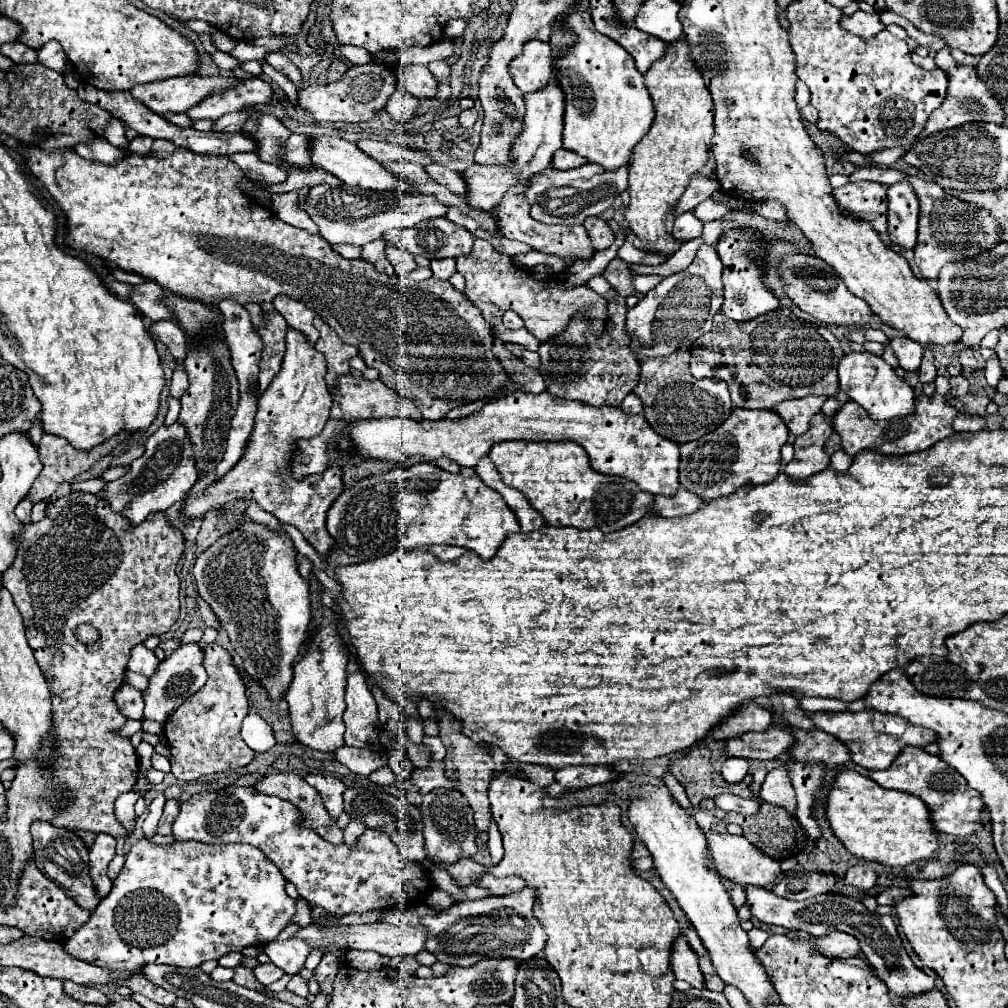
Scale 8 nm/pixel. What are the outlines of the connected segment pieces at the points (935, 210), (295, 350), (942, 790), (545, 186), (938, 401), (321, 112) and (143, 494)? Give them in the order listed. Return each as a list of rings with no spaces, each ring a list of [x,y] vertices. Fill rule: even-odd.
[[[912,176],[910,182],[920,198],[920,228],[918,242],[914,246],[914,262],[924,278],[936,280],[946,262],[958,262],[962,258],[976,256],[978,252],[986,252],[1002,242],[998,234],[998,222],[994,216],[990,216],[990,212],[956,200],[956,196],[952,196],[934,180],[920,180]]]
[[[296,330],[286,334],[286,354],[282,368],[268,390],[258,400],[256,426],[250,434],[250,446],[246,448],[240,462],[220,480],[216,480],[204,496],[190,498],[184,504],[184,514],[188,518],[204,516],[206,512],[228,504],[238,498],[254,498],[262,510],[274,514],[280,522],[290,524],[302,532],[302,536],[316,548],[316,552],[326,560],[334,548],[334,538],[326,532],[326,512],[342,492],[342,468],[338,466],[338,448],[328,446],[330,466],[322,474],[310,474],[302,480],[294,478],[290,472],[290,462],[298,452],[298,440],[318,436],[326,422],[330,420],[332,396],[326,386],[326,360],[324,356],[308,346],[306,338]]]
[[[912,746],[904,748],[888,770],[874,770],[868,776],[874,782],[878,782],[882,788],[894,788],[922,798],[932,812],[934,828],[938,832],[952,836],[972,836],[982,828],[982,816],[980,816],[984,810],[982,796],[970,790],[966,780],[958,772],[954,772],[950,764],[946,764],[938,756],[924,752],[922,748],[912,748]]]
[[[584,164],[574,170],[552,170],[540,172],[530,178],[530,188],[522,194],[522,198],[530,204],[530,216],[544,224],[562,224],[574,226],[584,224],[588,216],[600,216],[606,208],[610,208],[628,186],[628,168],[620,168],[616,172],[606,172],[598,164]]]
[[[922,394],[916,398],[914,404],[916,406],[914,406],[912,416],[902,416],[894,420],[870,420],[870,414],[860,404],[854,404],[850,400],[836,412],[832,420],[832,428],[842,436],[842,450],[850,456],[856,456],[860,450],[876,450],[888,456],[920,452],[920,450],[930,448],[938,440],[954,434],[952,422],[958,416],[958,410],[952,404],[948,404],[944,396]]]
[[[362,64],[348,68],[340,80],[332,84],[310,84],[298,90],[300,106],[314,116],[316,122],[368,122],[378,116],[382,106],[398,88],[397,78],[382,64]]]
[[[178,420],[170,426],[160,426],[146,440],[144,448],[144,456],[132,462],[130,472],[126,472],[122,478],[114,482],[108,482],[106,492],[98,494],[100,498],[110,502],[114,512],[124,514],[132,524],[144,522],[148,514],[168,510],[198,480],[194,448],[190,448],[190,436],[186,436],[186,426],[178,424]]]

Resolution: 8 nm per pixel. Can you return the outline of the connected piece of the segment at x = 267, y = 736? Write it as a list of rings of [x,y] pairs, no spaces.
[[[250,712],[242,722],[242,740],[254,752],[266,752],[274,746],[274,728],[266,718]]]

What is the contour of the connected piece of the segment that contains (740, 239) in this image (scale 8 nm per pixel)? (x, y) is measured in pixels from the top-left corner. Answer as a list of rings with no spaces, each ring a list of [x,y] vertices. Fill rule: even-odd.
[[[730,228],[726,230],[718,244],[716,250],[722,258],[724,264],[724,274],[722,274],[722,282],[724,282],[724,304],[722,304],[722,312],[732,318],[732,320],[752,320],[760,314],[766,314],[770,310],[778,310],[780,308],[780,300],[774,296],[774,292],[760,282],[764,278],[764,258],[768,252],[768,242],[766,238],[754,230],[754,228]]]

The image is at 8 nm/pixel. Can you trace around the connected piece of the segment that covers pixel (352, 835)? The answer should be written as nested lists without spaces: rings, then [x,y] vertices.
[[[350,820],[350,824],[344,828],[344,842],[354,844],[356,836],[360,836],[362,830],[366,830],[366,824],[362,824],[360,820]]]

